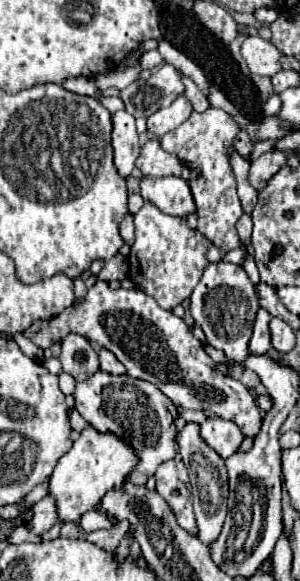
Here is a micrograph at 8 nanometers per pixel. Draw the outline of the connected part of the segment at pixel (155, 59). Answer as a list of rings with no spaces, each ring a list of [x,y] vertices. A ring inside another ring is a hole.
[[[150,49],[150,51],[146,51],[146,53],[140,57],[140,65],[142,65],[144,69],[154,69],[154,67],[158,67],[160,63],[162,63],[162,55],[160,55],[158,49]]]

